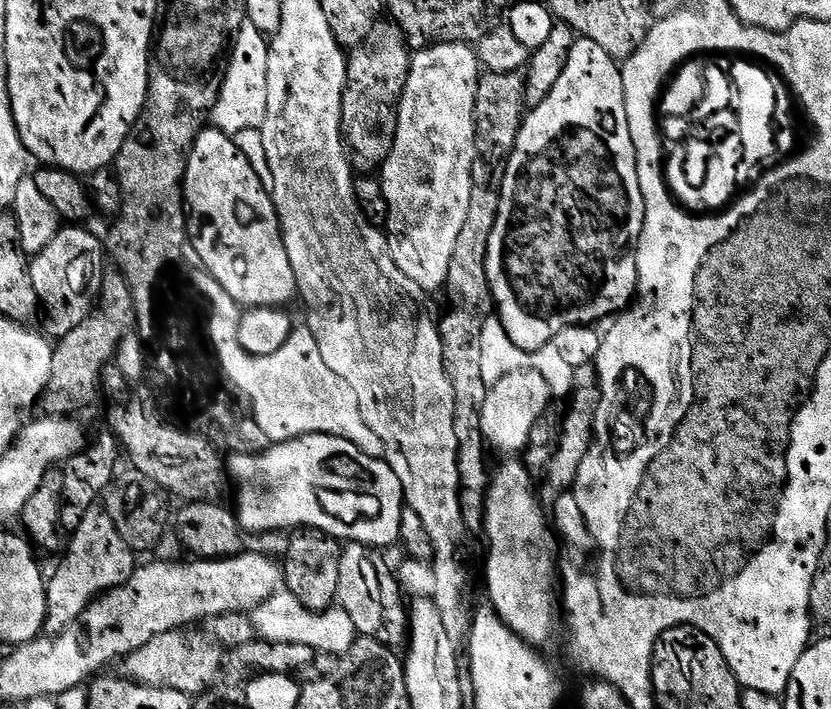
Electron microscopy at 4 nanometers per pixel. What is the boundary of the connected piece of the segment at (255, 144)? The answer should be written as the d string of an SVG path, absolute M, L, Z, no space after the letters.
M247 22L240 27L228 57L228 73L218 102L212 108L211 123L227 136L233 137L242 154L254 166L254 172L265 186L271 185L272 175L266 162L261 126L266 118L266 78L268 77L268 45L265 33Z

